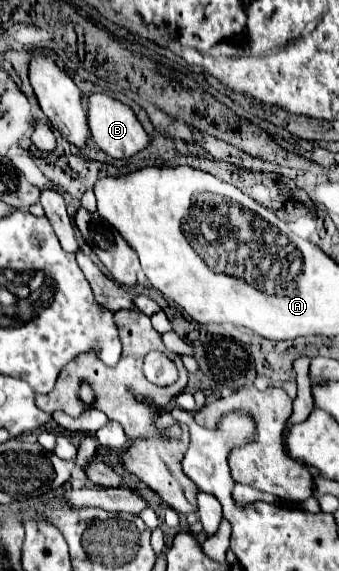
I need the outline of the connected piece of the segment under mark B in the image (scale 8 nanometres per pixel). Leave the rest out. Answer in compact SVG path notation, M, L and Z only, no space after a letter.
M91 93L87 97L87 125L89 125L89 131L95 139L95 143L99 145L99 149L103 149L113 159L133 157L135 153L139 153L141 149L145 149L149 145L149 135L145 133L143 125L139 123L137 115L133 113L133 109L121 101L111 99L105 93Z

